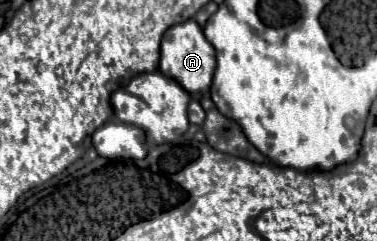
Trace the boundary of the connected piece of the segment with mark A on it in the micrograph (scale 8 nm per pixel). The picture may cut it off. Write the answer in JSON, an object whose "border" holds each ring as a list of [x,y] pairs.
{"border":[[[193,19],[185,21],[185,23],[179,23],[179,25],[173,25],[165,31],[165,35],[161,39],[159,71],[163,75],[167,75],[169,79],[177,81],[189,95],[209,91],[213,71],[215,71],[215,49],[205,39],[203,29]]]}

